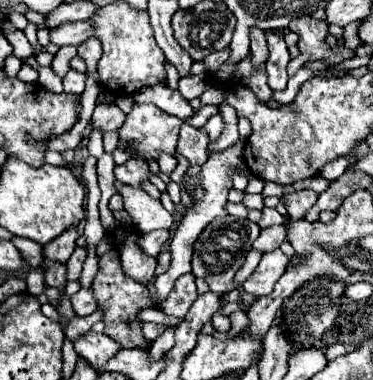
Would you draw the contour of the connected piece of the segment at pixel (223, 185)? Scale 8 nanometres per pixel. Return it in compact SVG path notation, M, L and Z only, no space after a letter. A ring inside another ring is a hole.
M236 141L232 147L228 147L228 149L224 149L224 151L218 151L218 153L214 153L214 155L210 155L208 161L202 165L202 171L200 171L202 181L200 181L200 185L204 187L206 195L204 195L202 201L194 203L194 207L192 207L190 211L186 211L184 219L180 221L178 229L174 231L174 237L172 237L172 241L170 241L170 253L172 253L170 269L168 269L166 273L158 275L156 281L154 281L154 287L156 287L156 307L158 307L158 309L162 307L162 303L164 303L166 297L170 295L170 291L174 289L176 279L178 279L180 275L192 271L192 267L190 267L192 245L194 245L194 241L198 239L198 235L204 231L204 227L206 227L214 217L226 215L224 205L226 205L226 201L228 201L228 189L232 187L232 173L234 173L234 169L242 163L242 153L244 153L244 141Z

